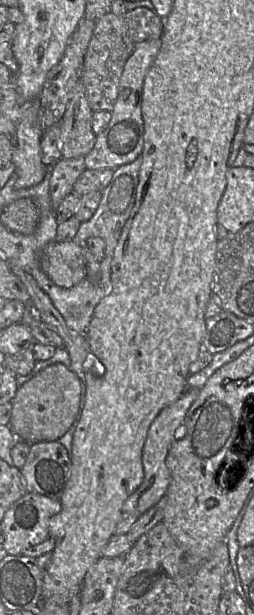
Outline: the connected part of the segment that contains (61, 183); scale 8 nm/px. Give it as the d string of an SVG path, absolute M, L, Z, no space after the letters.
M61 158L55 164L49 187L51 206L55 210L65 197L73 192L74 183L86 170L84 158Z

